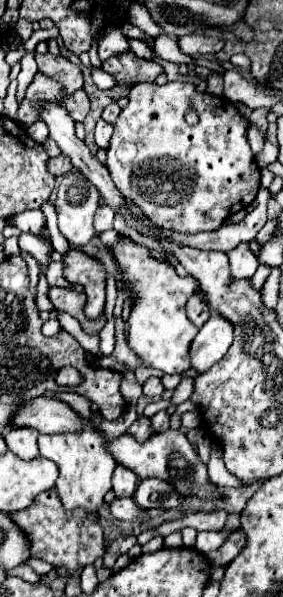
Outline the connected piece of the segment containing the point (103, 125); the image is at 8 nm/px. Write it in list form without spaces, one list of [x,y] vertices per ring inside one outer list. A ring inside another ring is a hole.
[[[100,118],[100,121],[96,123],[94,129],[94,139],[96,145],[106,149],[106,147],[109,146],[110,137],[112,137],[112,125],[110,125],[110,123],[106,123],[104,119]]]

